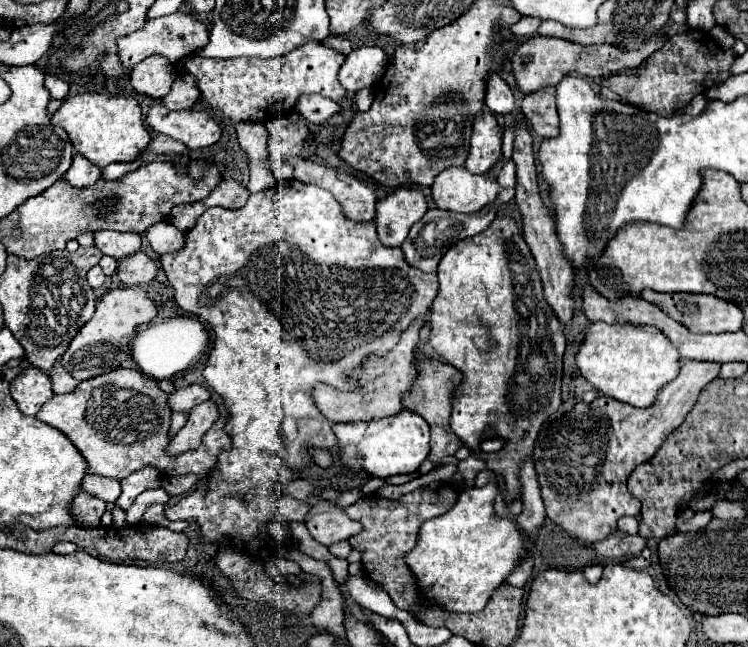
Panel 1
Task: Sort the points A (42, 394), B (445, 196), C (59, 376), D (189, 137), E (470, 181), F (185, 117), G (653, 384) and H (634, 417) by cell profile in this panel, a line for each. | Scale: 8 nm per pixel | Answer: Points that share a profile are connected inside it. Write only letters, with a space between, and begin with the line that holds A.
A
B E
C
D F
G
H

